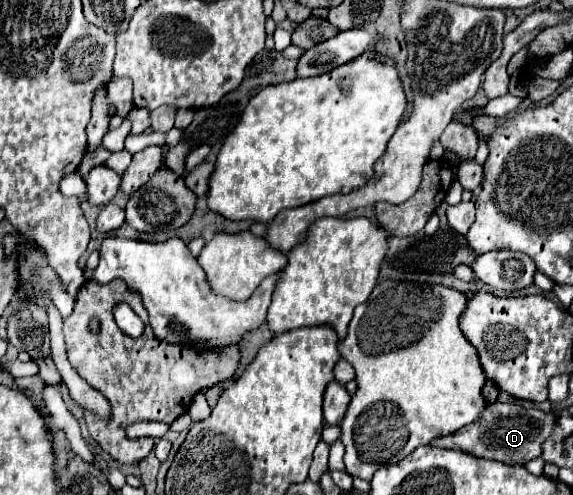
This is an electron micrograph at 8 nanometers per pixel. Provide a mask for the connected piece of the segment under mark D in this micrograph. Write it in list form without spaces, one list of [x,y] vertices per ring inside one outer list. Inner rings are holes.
[[[495,401],[485,405],[481,417],[473,421],[473,425],[467,425],[465,429],[459,429],[449,437],[437,437],[437,441],[433,441],[433,447],[451,447],[489,461],[501,461],[507,465],[525,465],[527,461],[541,455],[541,445],[551,435],[553,425],[555,425],[553,413],[543,413],[539,409],[525,409],[515,403]]]

